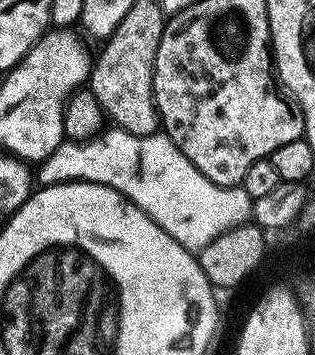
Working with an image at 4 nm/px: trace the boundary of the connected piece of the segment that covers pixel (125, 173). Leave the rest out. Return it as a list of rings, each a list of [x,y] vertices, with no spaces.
[[[106,130],[86,143],[62,143],[60,148],[46,161],[40,164],[36,172],[36,180],[42,188],[54,188],[58,184],[99,184],[116,190],[125,200],[131,200],[160,230],[167,232],[172,239],[180,242],[189,252],[201,254],[208,245],[216,242],[228,230],[236,230],[251,219],[254,203],[245,187],[225,188],[216,186],[216,182],[208,182],[180,150],[176,150],[176,142],[172,142],[165,134],[157,136],[137,136],[121,130]]]

